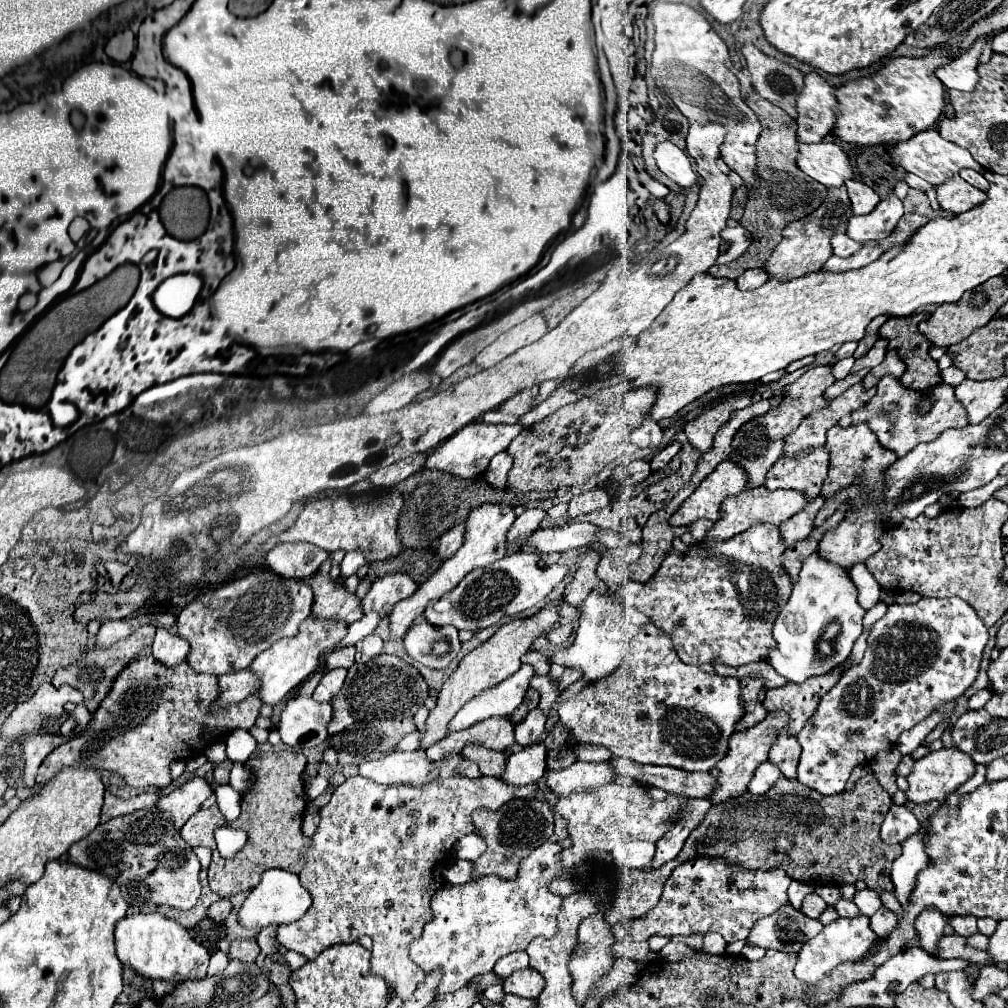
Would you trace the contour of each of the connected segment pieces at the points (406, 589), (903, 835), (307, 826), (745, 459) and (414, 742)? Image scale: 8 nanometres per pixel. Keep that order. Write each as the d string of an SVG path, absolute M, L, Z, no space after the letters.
M389 574L373 582L367 596L361 600L363 612L377 612L389 616L399 600L409 598L417 590L417 584L407 574Z
M891 804L891 810L885 814L885 820L881 824L879 836L887 844L901 844L917 830L919 830L917 818L905 806Z
M305 814L305 818L303 818L303 834L313 836L317 826L319 826L319 814Z
M815 366L815 368L811 368L797 382L793 382L793 384L783 388L783 400L781 400L781 404L775 410L771 410L771 412L767 412L763 416L753 418L751 422L747 422L735 434L731 462L739 464L747 472L751 488L763 486L767 470L777 462L779 456L783 456L783 438L791 430L795 430L807 414L811 414L813 410L821 410L821 408L825 408L829 404L829 400L823 396L823 392L833 382L835 382L835 378L831 374L831 366Z
M411 732L407 736L401 738L401 742L397 744L397 750L417 750L419 748L419 732Z

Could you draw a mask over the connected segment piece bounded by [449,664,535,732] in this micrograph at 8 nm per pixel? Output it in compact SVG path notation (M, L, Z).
M523 664L519 672L499 682L499 686L483 690L483 694L475 696L471 702L467 702L467 706L463 706L463 710L459 710L459 714L455 714L449 732L469 728L471 724L491 716L511 716L511 712L523 702L533 674L535 668L531 664Z

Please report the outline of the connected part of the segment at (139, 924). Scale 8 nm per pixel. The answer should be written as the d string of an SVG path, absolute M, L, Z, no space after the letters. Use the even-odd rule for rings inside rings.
M157 912L127 916L119 920L115 928L115 944L117 944L117 956L123 962L123 966L151 980L161 978L171 984L181 984L185 980L195 980L195 978L201 980L207 976L207 966L209 966L207 948L199 946L181 924Z

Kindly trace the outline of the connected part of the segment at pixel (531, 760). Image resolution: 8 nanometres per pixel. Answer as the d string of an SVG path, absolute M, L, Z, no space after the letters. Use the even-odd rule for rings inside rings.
M543 742L525 746L521 752L511 754L507 758L507 766L501 780L511 786L535 784L545 772L545 756L547 748Z

